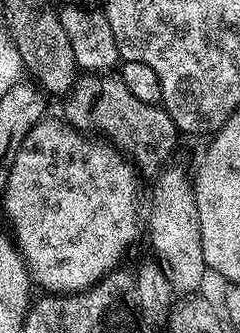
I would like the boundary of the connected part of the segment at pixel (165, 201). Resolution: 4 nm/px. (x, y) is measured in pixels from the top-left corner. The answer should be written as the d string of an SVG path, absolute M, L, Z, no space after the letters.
M171 165L157 175L154 195L150 198L150 242L154 245L153 257L168 278L175 295L190 294L202 286L202 277L208 274L204 250L200 240L200 220L194 199L194 188L178 166Z

